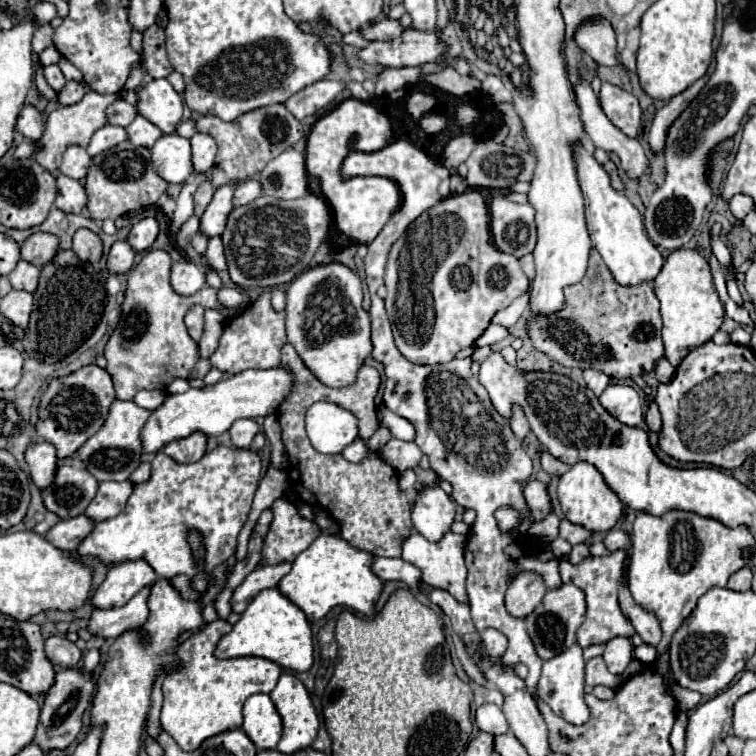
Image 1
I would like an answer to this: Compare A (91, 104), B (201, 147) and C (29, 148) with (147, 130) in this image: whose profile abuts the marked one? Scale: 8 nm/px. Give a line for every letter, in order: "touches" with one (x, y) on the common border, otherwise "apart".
A: apart
B: apart
C: apart

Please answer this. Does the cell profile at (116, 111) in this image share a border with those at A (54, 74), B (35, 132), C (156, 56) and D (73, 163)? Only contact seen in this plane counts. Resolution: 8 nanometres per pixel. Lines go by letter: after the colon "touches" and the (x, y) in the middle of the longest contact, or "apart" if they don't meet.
A: apart
B: apart
C: apart
D: apart

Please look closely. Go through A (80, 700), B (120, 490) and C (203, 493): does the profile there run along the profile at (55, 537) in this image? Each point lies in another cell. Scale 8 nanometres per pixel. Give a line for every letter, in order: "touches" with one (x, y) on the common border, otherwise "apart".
A: apart
B: touches (89, 517)
C: touches (84, 538)

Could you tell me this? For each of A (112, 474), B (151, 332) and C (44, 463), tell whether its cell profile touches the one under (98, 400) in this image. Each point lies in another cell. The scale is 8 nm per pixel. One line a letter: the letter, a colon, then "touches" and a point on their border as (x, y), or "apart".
A: touches (98, 430)
B: touches (112, 381)
C: touches (53, 446)

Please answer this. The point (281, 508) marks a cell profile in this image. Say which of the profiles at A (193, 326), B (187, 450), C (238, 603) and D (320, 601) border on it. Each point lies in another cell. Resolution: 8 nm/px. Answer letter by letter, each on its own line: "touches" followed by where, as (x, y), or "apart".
A: apart
B: apart
C: touches (277, 563)
D: touches (311, 543)

